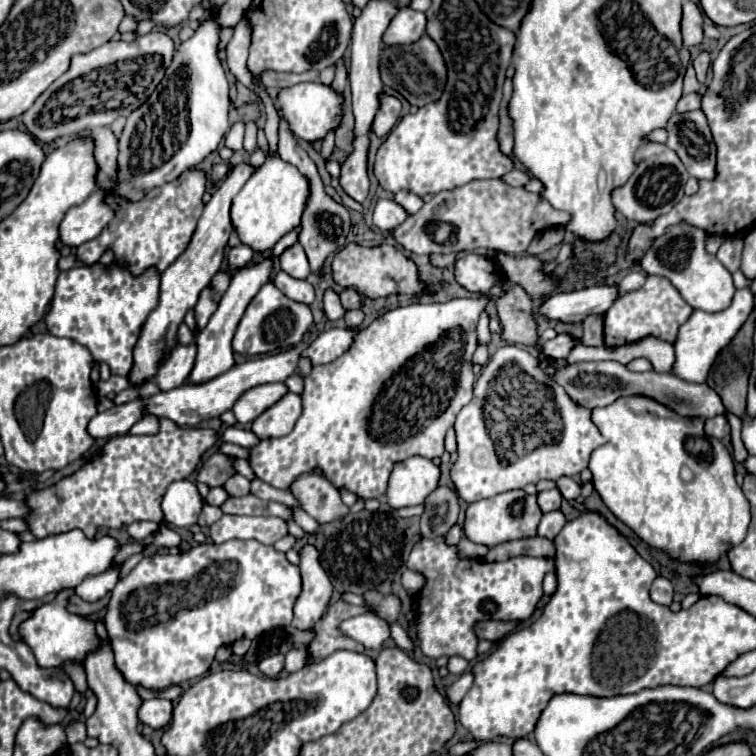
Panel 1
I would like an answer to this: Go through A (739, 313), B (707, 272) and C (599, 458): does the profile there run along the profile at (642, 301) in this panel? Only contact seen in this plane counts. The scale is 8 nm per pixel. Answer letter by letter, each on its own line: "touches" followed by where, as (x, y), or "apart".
A: touches (681, 324)
B: touches (672, 287)
C: apart

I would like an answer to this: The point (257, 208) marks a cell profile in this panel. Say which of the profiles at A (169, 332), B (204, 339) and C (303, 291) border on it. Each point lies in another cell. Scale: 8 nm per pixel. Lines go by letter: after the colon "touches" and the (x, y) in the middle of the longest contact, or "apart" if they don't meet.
A: touches (233, 199)
B: touches (280, 238)
C: apart

